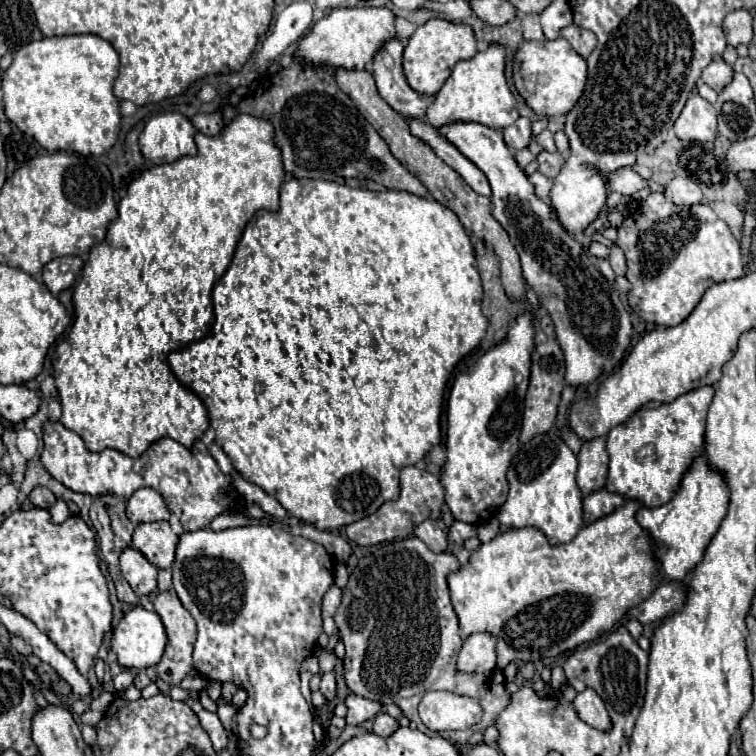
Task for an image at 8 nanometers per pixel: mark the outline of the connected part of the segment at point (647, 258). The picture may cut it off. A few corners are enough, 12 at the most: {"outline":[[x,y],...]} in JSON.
{"outline":[[651,193],[619,227],[629,305],[679,325],[745,275],[703,203]]}

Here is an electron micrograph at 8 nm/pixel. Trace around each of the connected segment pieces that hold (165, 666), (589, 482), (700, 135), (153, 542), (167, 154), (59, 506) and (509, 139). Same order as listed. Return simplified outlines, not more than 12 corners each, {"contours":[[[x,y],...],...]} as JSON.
{"contours":[[[173,589],[153,599],[167,637],[157,675],[179,685],[193,667],[197,625]],[[605,437],[583,441],[577,485],[583,495],[605,487]],[[691,95],[673,129],[683,141],[717,137],[715,107]],[[167,521],[141,523],[133,545],[171,569],[179,537]],[[179,113],[151,117],[139,135],[153,165],[197,153],[195,127]],[[63,499],[49,509],[53,523],[63,523],[71,513]],[[519,117],[505,131],[505,143],[519,151],[531,141],[531,121]]]}

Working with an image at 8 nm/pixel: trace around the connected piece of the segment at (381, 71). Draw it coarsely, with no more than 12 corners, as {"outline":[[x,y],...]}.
{"outline":[[401,39],[373,59],[379,95],[403,117],[425,119],[435,97],[413,91],[401,67]]}

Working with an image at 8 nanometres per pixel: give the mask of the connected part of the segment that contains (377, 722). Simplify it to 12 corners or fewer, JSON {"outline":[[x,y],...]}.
{"outline":[[377,713],[373,733],[379,737],[393,735],[399,727],[397,719]]}

